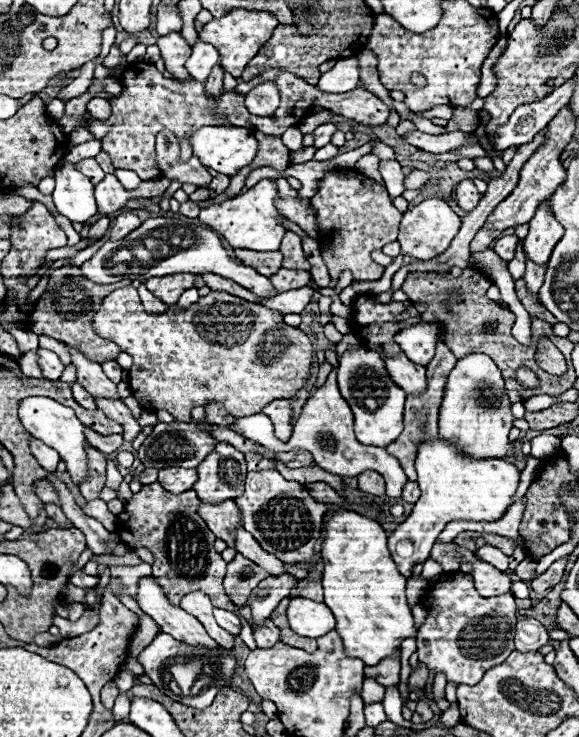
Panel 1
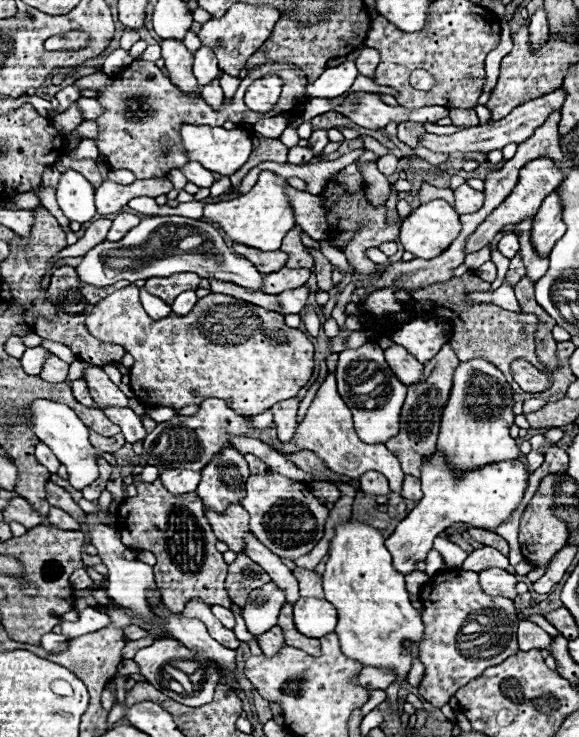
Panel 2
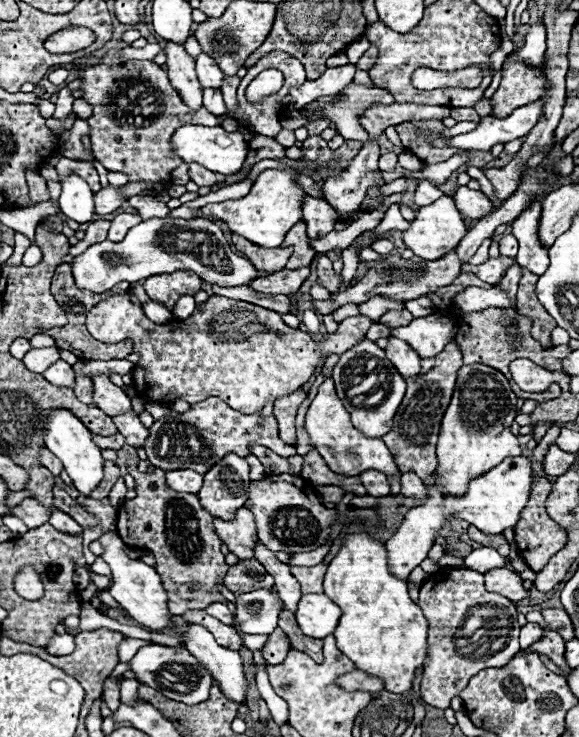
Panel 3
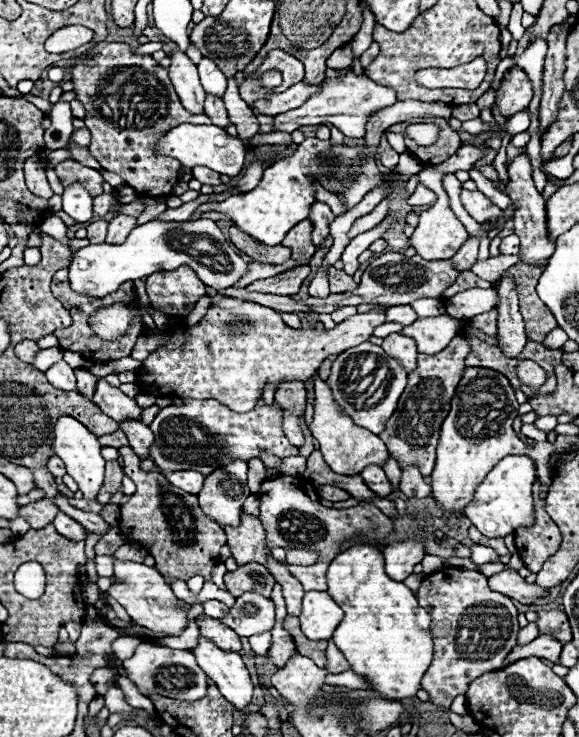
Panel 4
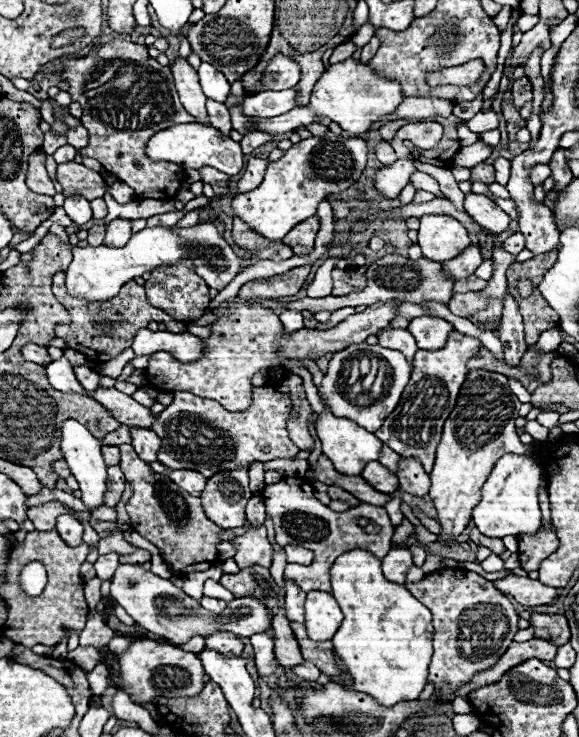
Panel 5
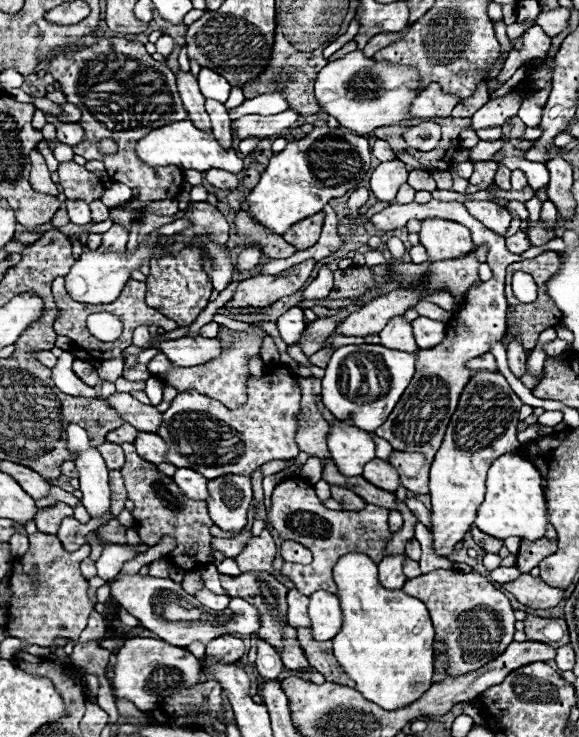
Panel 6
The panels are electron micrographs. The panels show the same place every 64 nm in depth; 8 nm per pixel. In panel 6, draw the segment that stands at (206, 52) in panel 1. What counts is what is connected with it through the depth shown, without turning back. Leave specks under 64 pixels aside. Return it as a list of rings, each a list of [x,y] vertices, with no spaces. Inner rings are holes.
[[[202,68],[198,72],[198,82],[200,82],[200,90],[206,98],[222,102],[222,104],[228,100],[230,84],[218,72],[212,72],[210,68]]]

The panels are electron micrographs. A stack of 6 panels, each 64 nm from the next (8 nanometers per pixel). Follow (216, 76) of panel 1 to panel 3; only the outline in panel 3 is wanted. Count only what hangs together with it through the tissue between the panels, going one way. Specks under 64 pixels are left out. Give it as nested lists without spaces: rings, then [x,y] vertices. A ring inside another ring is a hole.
[[[204,88],[204,106],[216,116],[222,116],[226,112],[226,106],[222,102],[222,92],[216,88]]]

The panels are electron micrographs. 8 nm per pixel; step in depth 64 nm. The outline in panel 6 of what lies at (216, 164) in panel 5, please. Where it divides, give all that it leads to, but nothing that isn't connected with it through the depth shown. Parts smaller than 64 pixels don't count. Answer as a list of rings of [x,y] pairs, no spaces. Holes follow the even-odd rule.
[[[190,120],[172,122],[172,124],[164,126],[164,128],[152,130],[150,134],[146,134],[138,142],[138,154],[140,154],[140,160],[144,160],[144,162],[166,164],[166,166],[174,164],[174,166],[178,166],[182,170],[200,170],[200,172],[204,172],[208,168],[220,168],[220,170],[238,174],[244,168],[242,158],[238,158],[234,148],[228,148],[228,150],[222,148],[212,132],[198,130]]]

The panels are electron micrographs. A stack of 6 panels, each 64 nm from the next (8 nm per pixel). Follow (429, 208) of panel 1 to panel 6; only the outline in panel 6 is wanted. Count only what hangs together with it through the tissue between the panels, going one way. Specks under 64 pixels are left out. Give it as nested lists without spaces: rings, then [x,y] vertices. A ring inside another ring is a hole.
[[[426,218],[420,228],[420,244],[426,248],[432,262],[460,258],[476,246],[470,240],[470,230],[458,222],[444,218]]]

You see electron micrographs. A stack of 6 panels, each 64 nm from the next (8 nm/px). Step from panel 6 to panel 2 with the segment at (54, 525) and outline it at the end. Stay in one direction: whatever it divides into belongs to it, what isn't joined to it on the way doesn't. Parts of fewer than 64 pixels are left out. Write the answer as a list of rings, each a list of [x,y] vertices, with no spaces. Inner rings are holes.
[[[20,496],[10,498],[8,506],[2,510],[2,518],[4,520],[14,520],[14,522],[26,526],[26,528],[34,528],[34,526],[38,526],[38,524],[44,522],[44,518],[38,516],[32,510],[32,506],[24,498],[20,498]]]

